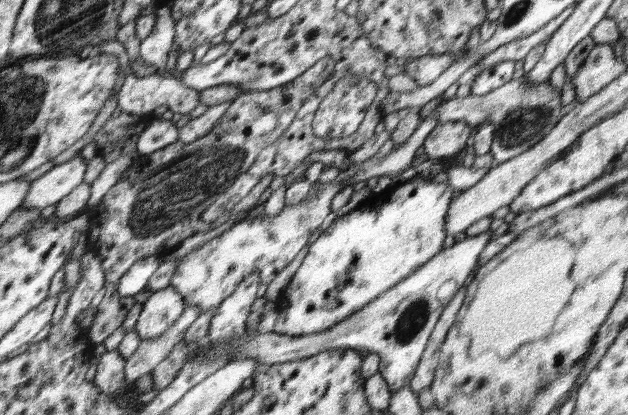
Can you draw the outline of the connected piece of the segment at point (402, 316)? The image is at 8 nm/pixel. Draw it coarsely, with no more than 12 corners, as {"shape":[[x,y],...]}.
{"shape":[[489,230],[449,244],[327,330],[235,340],[258,364],[328,349],[377,353],[395,394],[411,382]]}

